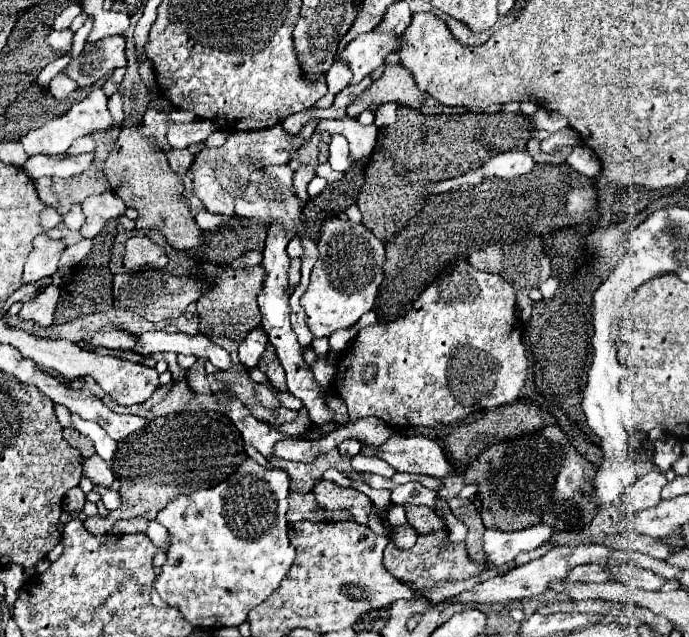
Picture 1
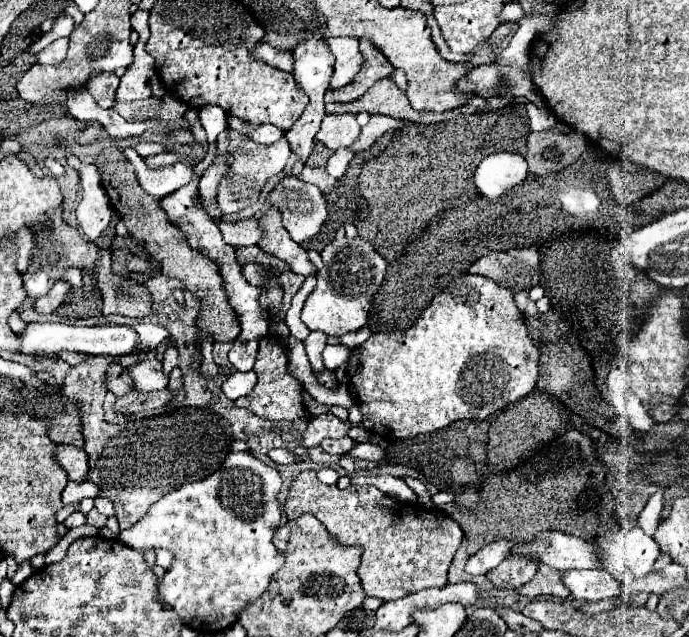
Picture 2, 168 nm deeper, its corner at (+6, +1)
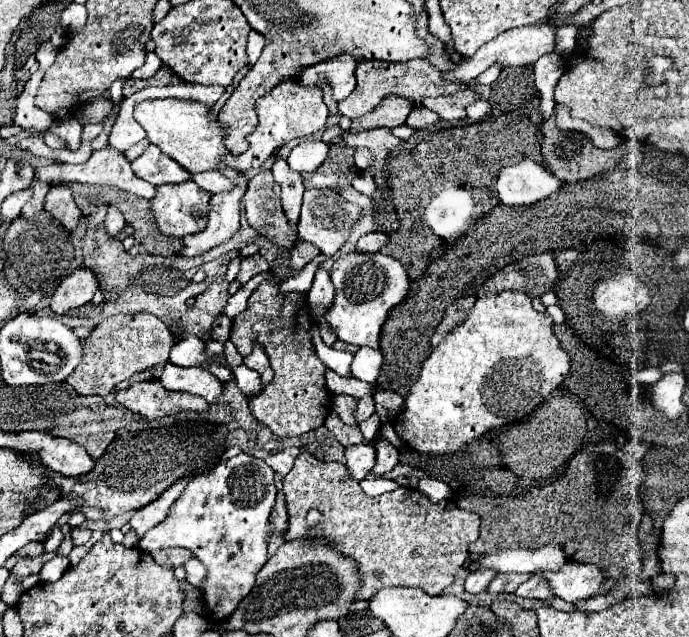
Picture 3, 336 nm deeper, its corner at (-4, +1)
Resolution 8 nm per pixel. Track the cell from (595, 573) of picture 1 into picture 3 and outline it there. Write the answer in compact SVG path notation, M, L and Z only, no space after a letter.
M532 575L526 583L522 583L516 591L514 591L516 597L528 597L528 599L548 599L548 597L554 597L550 587L546 585L544 579L540 579L538 575Z

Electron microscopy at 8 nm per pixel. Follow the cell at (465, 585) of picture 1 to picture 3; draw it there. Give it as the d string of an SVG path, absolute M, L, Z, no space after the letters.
M504 573L504 575L496 575L490 585L488 585L488 593L498 595L498 593L514 593L516 587L524 581L528 581L528 573Z

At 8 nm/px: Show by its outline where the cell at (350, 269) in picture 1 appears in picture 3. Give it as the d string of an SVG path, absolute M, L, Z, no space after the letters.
M348 253L334 261L330 277L336 287L336 297L334 305L326 313L326 319L338 333L338 339L358 347L378 349L380 329L390 309L400 305L408 295L410 281L404 267L400 261L384 253Z

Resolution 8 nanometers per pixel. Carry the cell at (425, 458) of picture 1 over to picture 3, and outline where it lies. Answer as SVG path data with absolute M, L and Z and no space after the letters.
M360 443L360 445L350 445L344 451L346 455L346 465L352 471L352 477L362 481L374 467L376 461L376 449L372 443Z

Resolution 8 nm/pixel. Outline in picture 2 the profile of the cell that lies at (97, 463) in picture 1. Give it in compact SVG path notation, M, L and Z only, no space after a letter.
M58 445L56 459L66 469L66 473L72 481L86 481L86 473L90 471L90 463L88 463L84 449L78 449L72 445Z

